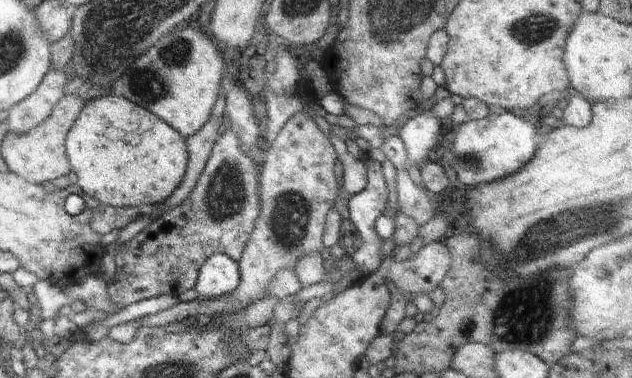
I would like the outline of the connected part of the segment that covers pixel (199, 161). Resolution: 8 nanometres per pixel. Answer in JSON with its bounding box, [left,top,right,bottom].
[163,81,227,211]

